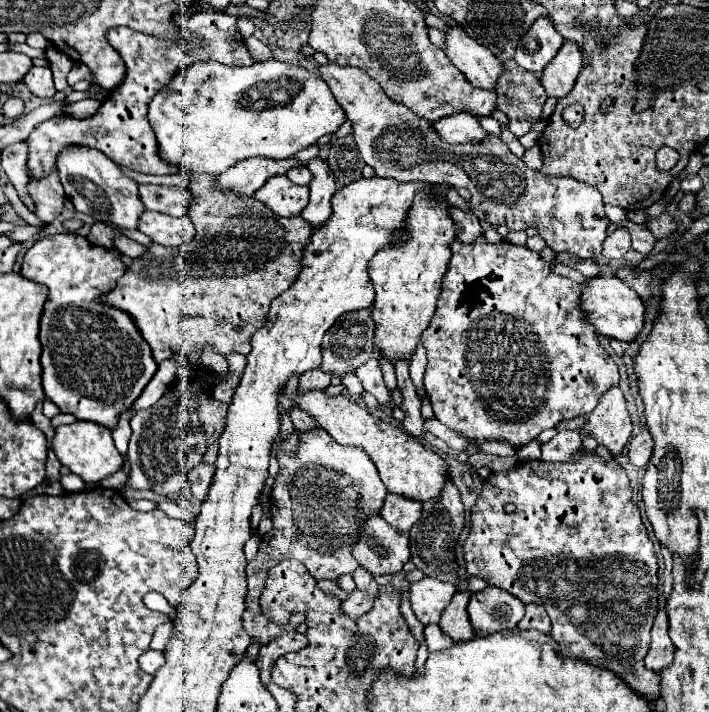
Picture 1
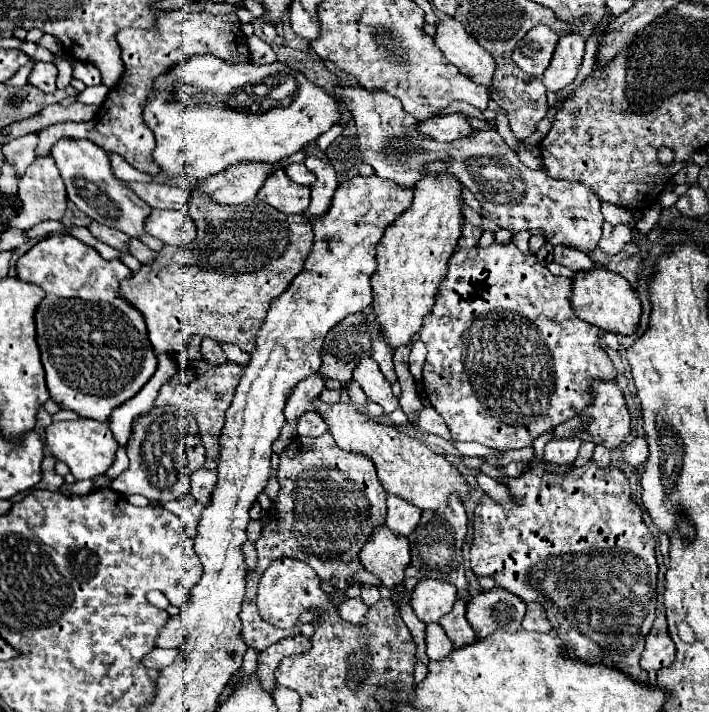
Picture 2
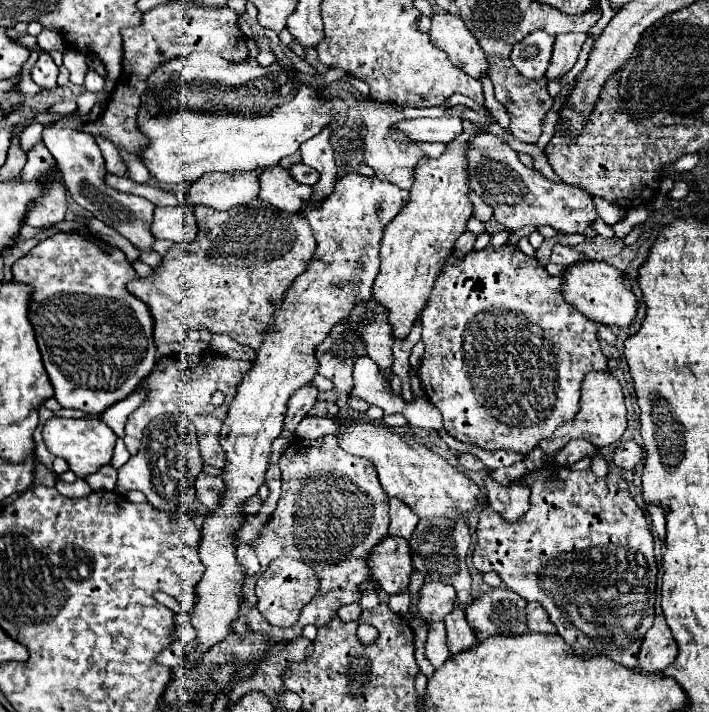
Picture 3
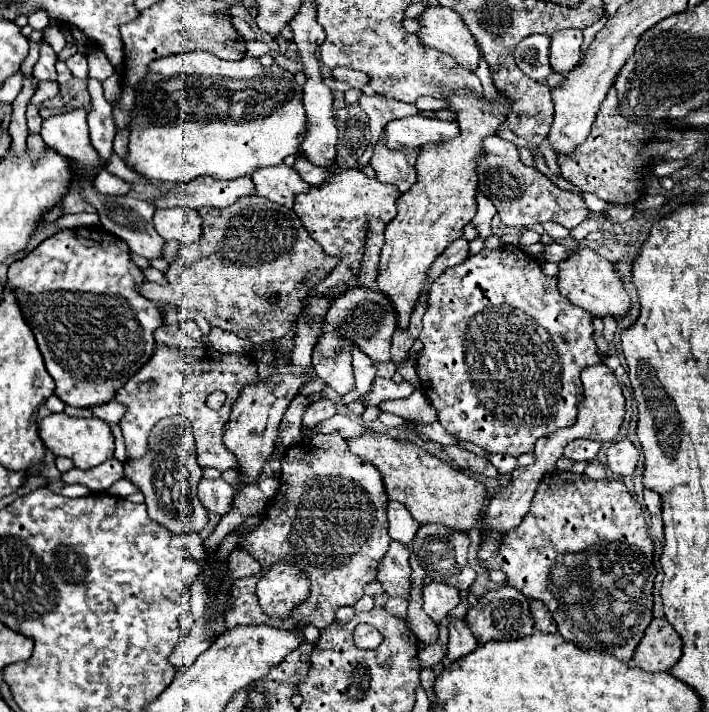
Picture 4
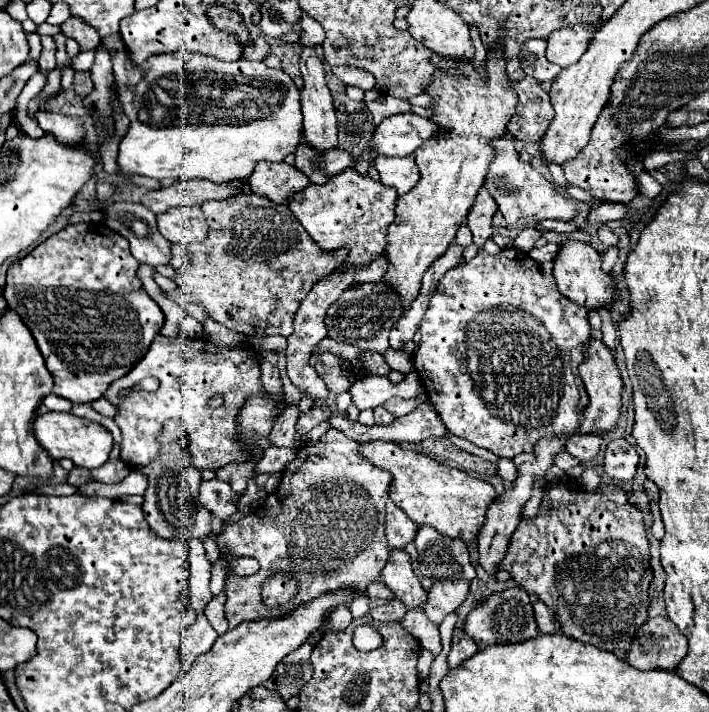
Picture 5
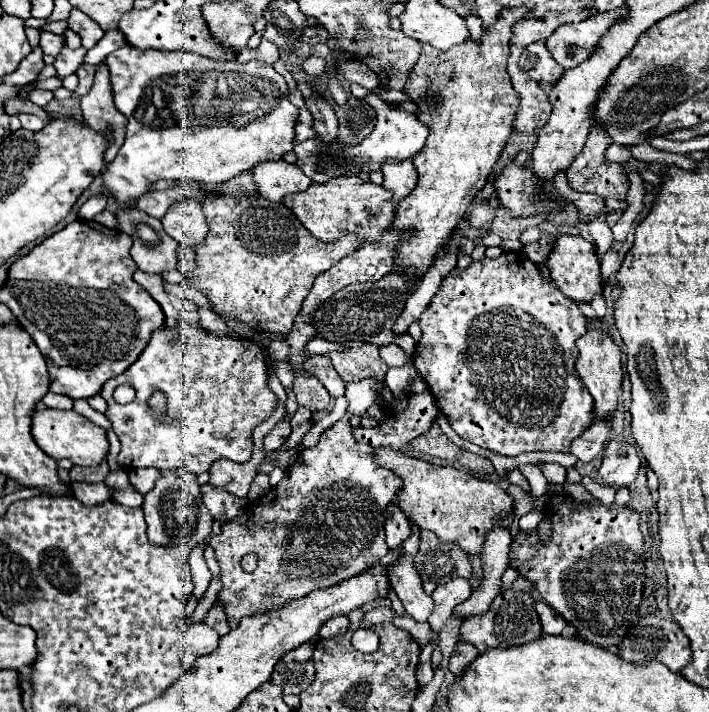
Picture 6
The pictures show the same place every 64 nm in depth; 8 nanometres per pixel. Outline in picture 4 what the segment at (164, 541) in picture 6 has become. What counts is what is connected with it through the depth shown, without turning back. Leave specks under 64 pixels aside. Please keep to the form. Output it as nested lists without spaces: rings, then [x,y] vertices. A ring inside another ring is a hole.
[[[170,416],[156,422],[148,436],[148,452],[140,460],[124,462],[124,478],[130,480],[146,496],[148,514],[154,522],[166,526],[170,532],[202,532],[208,524],[206,508],[202,508],[196,486],[202,478],[202,468],[196,460],[192,426],[184,416]]]

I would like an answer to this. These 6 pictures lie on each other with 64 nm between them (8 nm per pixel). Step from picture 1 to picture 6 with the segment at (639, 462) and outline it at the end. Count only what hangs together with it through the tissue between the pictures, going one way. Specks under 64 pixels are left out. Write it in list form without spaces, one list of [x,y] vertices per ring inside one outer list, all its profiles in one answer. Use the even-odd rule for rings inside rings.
[[[618,438],[606,444],[598,476],[608,486],[628,486],[634,482],[638,468],[640,468],[640,458],[636,448]]]

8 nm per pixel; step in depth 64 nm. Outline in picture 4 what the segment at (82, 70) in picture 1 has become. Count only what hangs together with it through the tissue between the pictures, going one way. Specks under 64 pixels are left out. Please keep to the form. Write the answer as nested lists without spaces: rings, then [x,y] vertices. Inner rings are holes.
[[[88,78],[88,92],[92,96],[92,108],[88,112],[90,138],[98,154],[104,158],[104,164],[112,158],[112,142],[116,136],[116,128],[112,122],[112,104],[106,102],[102,82]]]

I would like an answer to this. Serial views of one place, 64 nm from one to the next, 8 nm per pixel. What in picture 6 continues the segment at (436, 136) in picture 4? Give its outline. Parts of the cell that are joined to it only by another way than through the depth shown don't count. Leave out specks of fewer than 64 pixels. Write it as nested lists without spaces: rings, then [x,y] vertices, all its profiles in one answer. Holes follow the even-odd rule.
[[[284,74],[284,76],[288,80],[288,86],[292,88],[290,100],[292,100],[292,104],[296,108],[300,108],[300,118],[298,118],[298,124],[296,124],[296,142],[294,142],[294,154],[298,158],[296,166],[306,176],[310,176],[312,182],[322,184],[322,182],[328,182],[330,178],[336,178],[336,176],[358,176],[360,170],[366,170],[366,172],[380,170],[380,162],[386,160],[386,158],[392,158],[392,160],[414,158],[416,152],[422,150],[422,146],[424,146],[424,142],[426,142],[426,138],[430,134],[428,128],[418,120],[416,114],[390,108],[378,94],[370,92],[366,96],[366,102],[378,114],[378,122],[376,122],[372,134],[358,146],[342,146],[338,142],[334,142],[334,144],[320,144],[318,138],[314,136],[314,130],[312,130],[312,116],[308,114],[304,98],[302,98],[300,90],[296,88],[296,80],[290,74]]]

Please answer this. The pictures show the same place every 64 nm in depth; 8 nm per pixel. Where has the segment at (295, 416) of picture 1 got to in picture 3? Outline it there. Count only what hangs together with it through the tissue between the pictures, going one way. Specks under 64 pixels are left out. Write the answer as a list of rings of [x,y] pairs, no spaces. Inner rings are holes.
[[[304,416],[304,420],[296,428],[296,436],[300,438],[322,438],[326,434],[338,434],[342,428],[332,418],[322,416]]]

